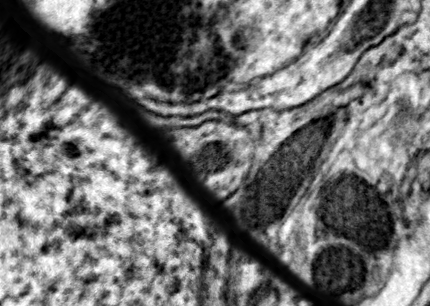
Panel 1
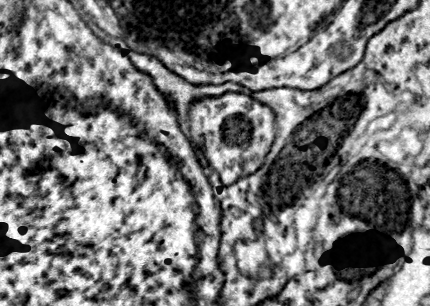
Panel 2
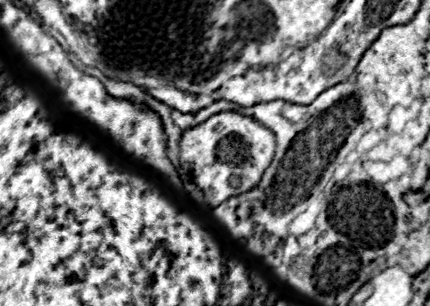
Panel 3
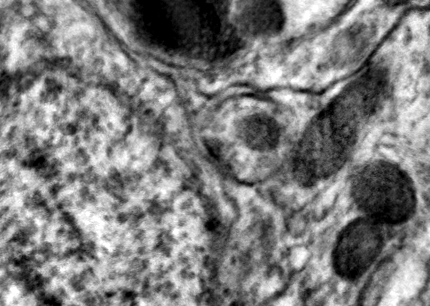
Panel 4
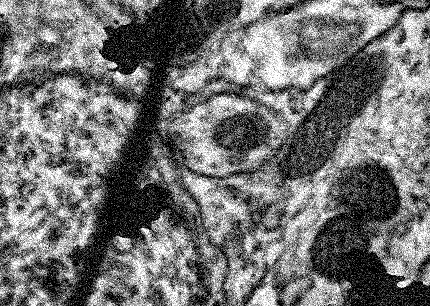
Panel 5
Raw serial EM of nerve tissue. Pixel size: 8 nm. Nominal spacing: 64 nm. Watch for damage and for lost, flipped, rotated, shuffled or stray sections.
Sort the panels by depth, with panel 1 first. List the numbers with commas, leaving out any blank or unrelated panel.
1, 2, 3, 4, 5

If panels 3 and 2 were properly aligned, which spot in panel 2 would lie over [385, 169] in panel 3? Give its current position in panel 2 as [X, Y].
[401, 153]

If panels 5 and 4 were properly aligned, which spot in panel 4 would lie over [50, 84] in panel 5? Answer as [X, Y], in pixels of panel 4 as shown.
[46, 73]

